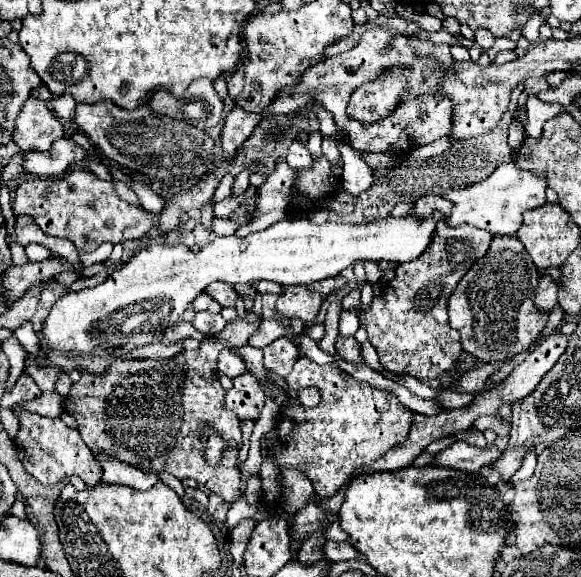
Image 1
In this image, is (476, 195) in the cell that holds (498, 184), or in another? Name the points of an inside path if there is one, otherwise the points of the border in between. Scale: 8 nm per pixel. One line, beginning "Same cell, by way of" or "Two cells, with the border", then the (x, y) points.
Same cell, by way of (487, 190)

